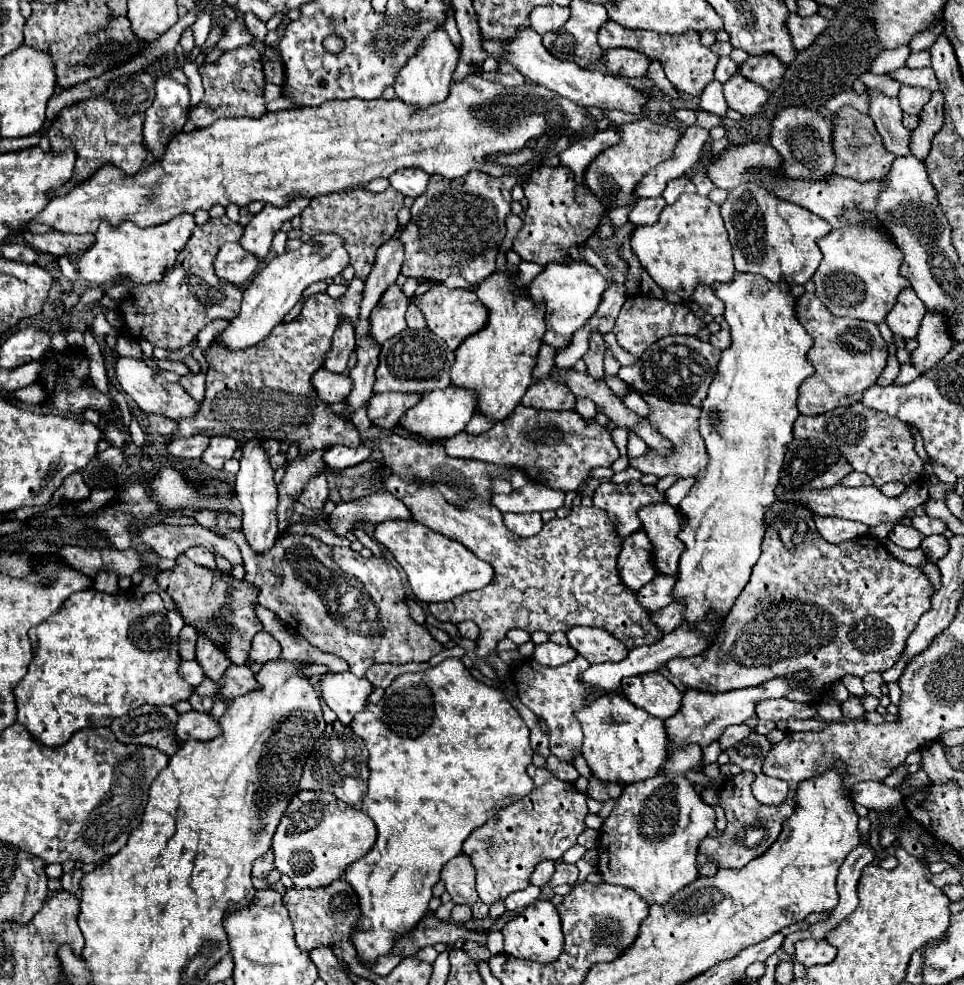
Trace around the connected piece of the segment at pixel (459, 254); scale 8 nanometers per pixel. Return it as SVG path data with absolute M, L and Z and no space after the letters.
M470 171L462 179L444 179L432 175L424 195L414 199L412 217L402 229L404 243L402 273L406 277L424 277L428 281L446 281L450 275L464 277L470 285L486 279L496 265L506 227L504 219L510 213L510 189L518 177L492 177L482 171Z

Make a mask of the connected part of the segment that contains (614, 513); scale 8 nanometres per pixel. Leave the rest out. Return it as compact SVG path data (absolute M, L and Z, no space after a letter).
M606 481L594 493L594 505L608 511L610 521L622 537L640 529L638 509L656 501L664 501L664 493L658 493L654 485L642 485L640 481Z

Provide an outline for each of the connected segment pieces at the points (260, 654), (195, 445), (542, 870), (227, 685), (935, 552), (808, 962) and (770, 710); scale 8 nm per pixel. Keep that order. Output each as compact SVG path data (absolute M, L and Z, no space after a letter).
M260 631L254 639L252 639L252 649L250 649L250 657L248 661L256 661L256 663L268 663L268 661L276 661L280 659L280 643L266 631Z
M192 435L188 439L172 439L168 443L168 453L172 457L194 459L194 457L200 457L208 449L208 443L210 443L208 435Z
M544 861L544 863L538 863L532 877L530 877L530 883L532 885L538 885L538 887L544 887L548 883L548 879L552 877L552 871L554 871L554 861Z
M232 665L218 683L222 687L220 693L230 701L244 695L244 693L250 693L254 689L260 689L254 673L246 665Z
M930 535L922 541L920 549L924 551L928 563L936 563L948 553L948 539L944 535Z
M796 941L796 961L806 969L820 963L832 963L836 949L828 941Z
M768 699L756 707L758 719L768 721L788 721L788 719L812 719L818 711L812 703L792 703L790 699Z

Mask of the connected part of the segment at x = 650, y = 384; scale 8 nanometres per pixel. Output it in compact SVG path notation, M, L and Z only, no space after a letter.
M670 335L658 339L644 355L630 367L620 367L618 377L626 381L640 395L652 395L672 403L690 403L700 407L708 385L716 375L720 351L694 335Z

